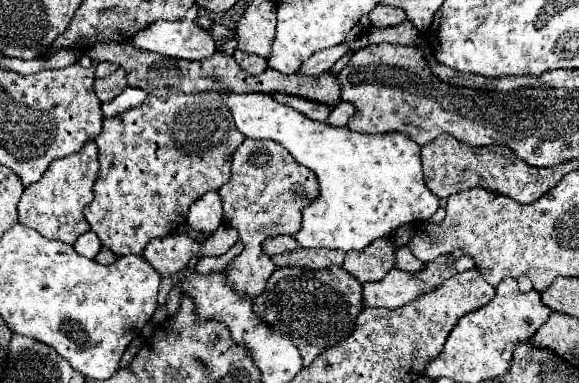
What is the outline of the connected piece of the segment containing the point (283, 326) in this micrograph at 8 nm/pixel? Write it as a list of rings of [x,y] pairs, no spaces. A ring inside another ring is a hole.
[[[302,267],[276,269],[262,295],[252,301],[254,315],[258,315],[266,327],[294,341],[304,365],[310,365],[328,347],[346,339],[354,331],[362,309],[362,285],[342,267],[328,267],[322,271]]]

